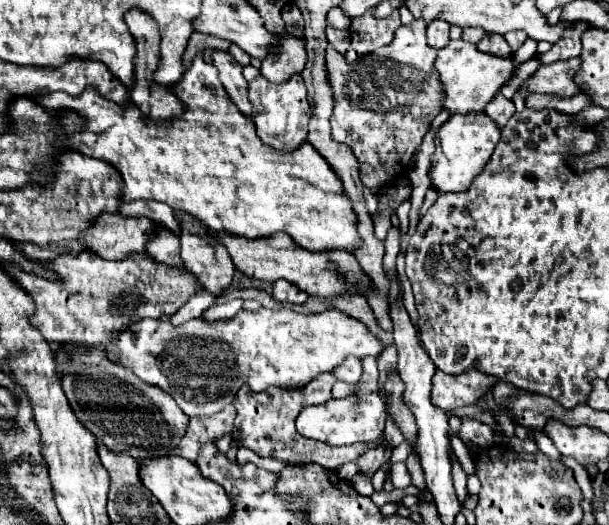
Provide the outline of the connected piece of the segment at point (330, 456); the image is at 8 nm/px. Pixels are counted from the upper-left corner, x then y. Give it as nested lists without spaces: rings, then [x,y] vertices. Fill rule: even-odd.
[[[324,373],[324,375],[318,375],[316,379],[312,379],[306,385],[306,389],[280,391],[280,389],[272,387],[272,391],[254,393],[248,387],[242,387],[236,393],[236,399],[234,399],[234,407],[238,411],[236,421],[234,421],[234,429],[232,429],[234,439],[238,439],[242,447],[252,449],[260,457],[276,457],[276,459],[284,459],[284,461],[290,461],[290,463],[318,463],[318,465],[322,465],[326,469],[336,469],[342,463],[354,461],[360,451],[366,451],[366,447],[376,447],[378,443],[330,447],[330,445],[324,445],[320,441],[302,437],[296,431],[296,425],[294,425],[298,413],[304,407],[326,403],[328,399],[332,399],[330,389],[332,389],[334,381],[336,379],[332,379],[332,373]]]

